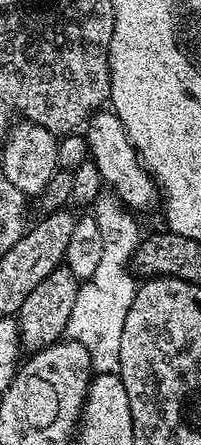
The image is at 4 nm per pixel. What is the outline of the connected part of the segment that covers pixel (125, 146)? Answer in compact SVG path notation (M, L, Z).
M96 111L91 114L85 125L85 136L87 139L87 151L90 158L94 161L95 166L101 175L104 182L113 190L113 192L123 201L124 205L132 211L140 211L139 209L151 209L160 204L161 194L159 186L155 184L150 173L147 172L146 165L143 164L138 150L135 149L135 144L129 139L129 135L125 131L125 127L121 123L121 119L114 111Z

